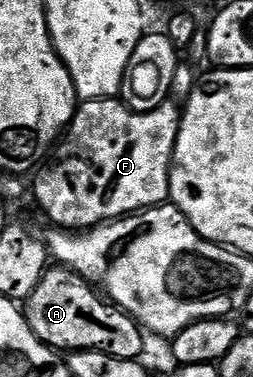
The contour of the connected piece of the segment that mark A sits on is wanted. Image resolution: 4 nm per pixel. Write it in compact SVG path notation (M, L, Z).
M50 266L30 293L23 310L26 321L42 343L58 352L102 351L120 359L142 358L146 336L137 320L102 298L82 275L77 275L70 267Z

